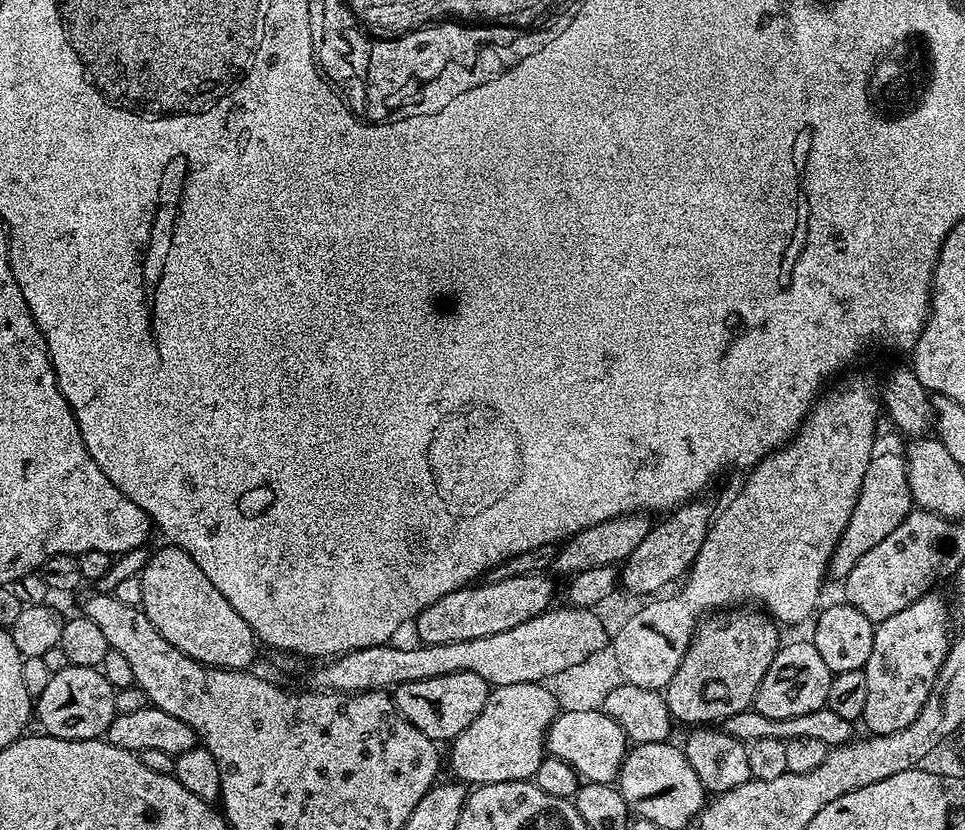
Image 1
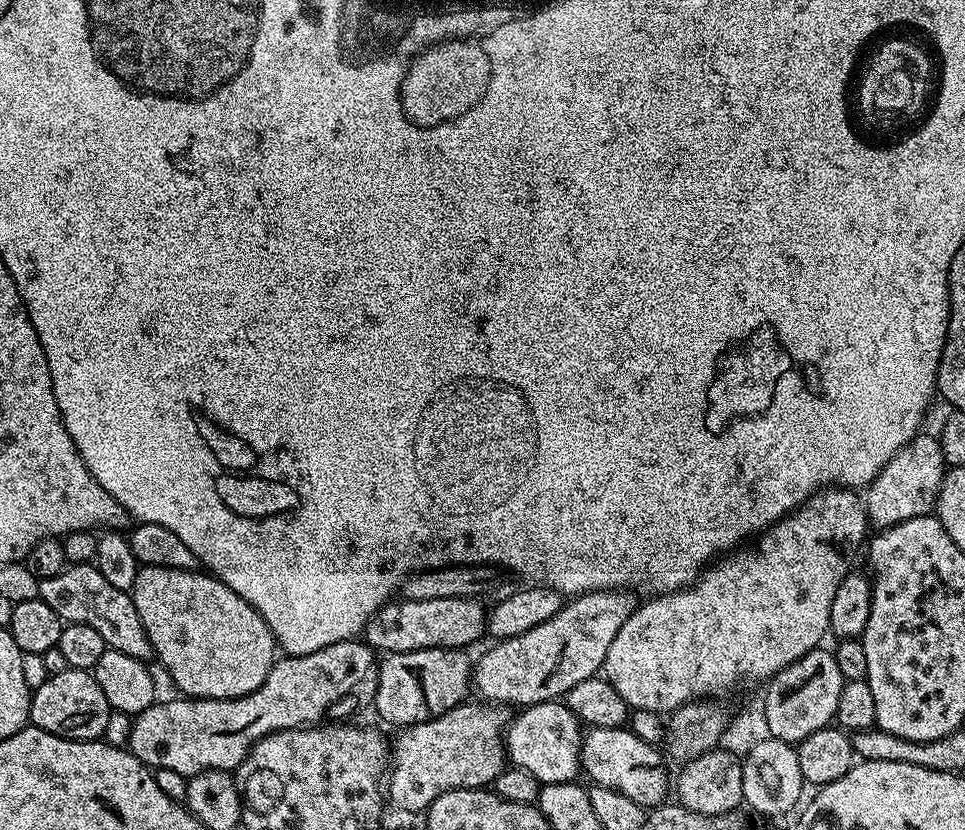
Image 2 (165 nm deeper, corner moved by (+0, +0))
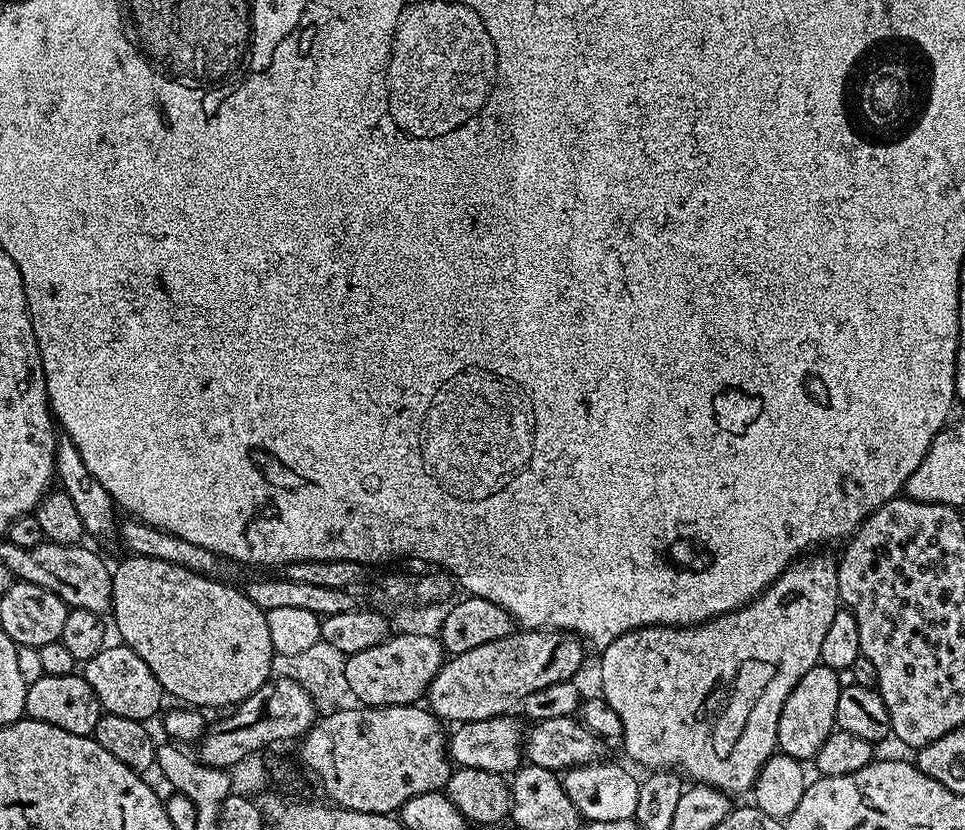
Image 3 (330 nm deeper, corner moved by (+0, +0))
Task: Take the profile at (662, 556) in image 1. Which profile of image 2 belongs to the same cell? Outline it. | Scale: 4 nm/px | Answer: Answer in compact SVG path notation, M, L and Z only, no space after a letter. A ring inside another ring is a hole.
M632 590L586 592L569 599L558 610L558 614L554 614L554 618L546 618L542 626L534 626L534 630L526 630L526 634L493 643L493 648L480 661L475 661L475 691L477 688L484 695L481 697L485 701L497 706L527 706L567 697L568 691L578 686L578 682L586 682L586 678L597 675L603 669L610 642L614 642L618 630L622 630L622 622L626 622L626 618L630 618L630 614L638 606L636 596L637 593Z

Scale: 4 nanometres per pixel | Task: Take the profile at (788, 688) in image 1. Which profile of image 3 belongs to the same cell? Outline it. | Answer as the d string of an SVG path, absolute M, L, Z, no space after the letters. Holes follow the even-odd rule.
M818 663L790 690L786 702L782 706L782 714L778 718L778 734L776 746L781 753L801 762L811 761L822 750L822 742L836 728L836 711L838 710L838 694L842 687L841 673L835 668L828 668Z

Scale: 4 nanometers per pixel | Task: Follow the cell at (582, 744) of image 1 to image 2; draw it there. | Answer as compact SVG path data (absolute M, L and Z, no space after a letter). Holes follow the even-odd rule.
M560 700L527 705L511 717L506 729L506 756L515 767L534 774L541 785L571 784L581 775L582 721Z

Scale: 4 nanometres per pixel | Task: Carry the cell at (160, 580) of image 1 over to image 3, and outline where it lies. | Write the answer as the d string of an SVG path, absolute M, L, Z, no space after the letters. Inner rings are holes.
M135 554L127 558L112 572L110 616L116 619L116 628L124 639L121 641L150 666L169 697L177 696L177 701L200 710L227 709L250 698L273 675L274 651L265 611L250 602L244 591L158 558Z

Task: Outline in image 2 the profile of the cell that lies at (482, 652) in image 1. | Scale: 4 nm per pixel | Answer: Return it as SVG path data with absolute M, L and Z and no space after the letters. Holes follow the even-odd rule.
M360 638L334 642L334 646L314 650L314 654L285 655L273 664L262 686L245 696L229 700L161 699L150 705L133 719L126 747L153 770L174 770L187 777L202 774L202 770L232 772L262 738L282 730L319 725L327 717L324 715L348 695L375 701L379 673L376 649Z

